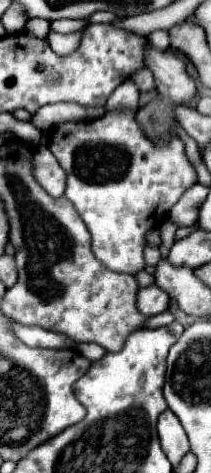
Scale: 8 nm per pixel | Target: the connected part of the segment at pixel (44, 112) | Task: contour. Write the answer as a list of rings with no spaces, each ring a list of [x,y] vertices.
[[[58,103],[46,105],[40,108],[30,124],[34,124],[38,130],[50,130],[54,128],[58,122],[64,120],[86,120],[96,119],[105,114],[105,107],[85,107],[76,103]]]

